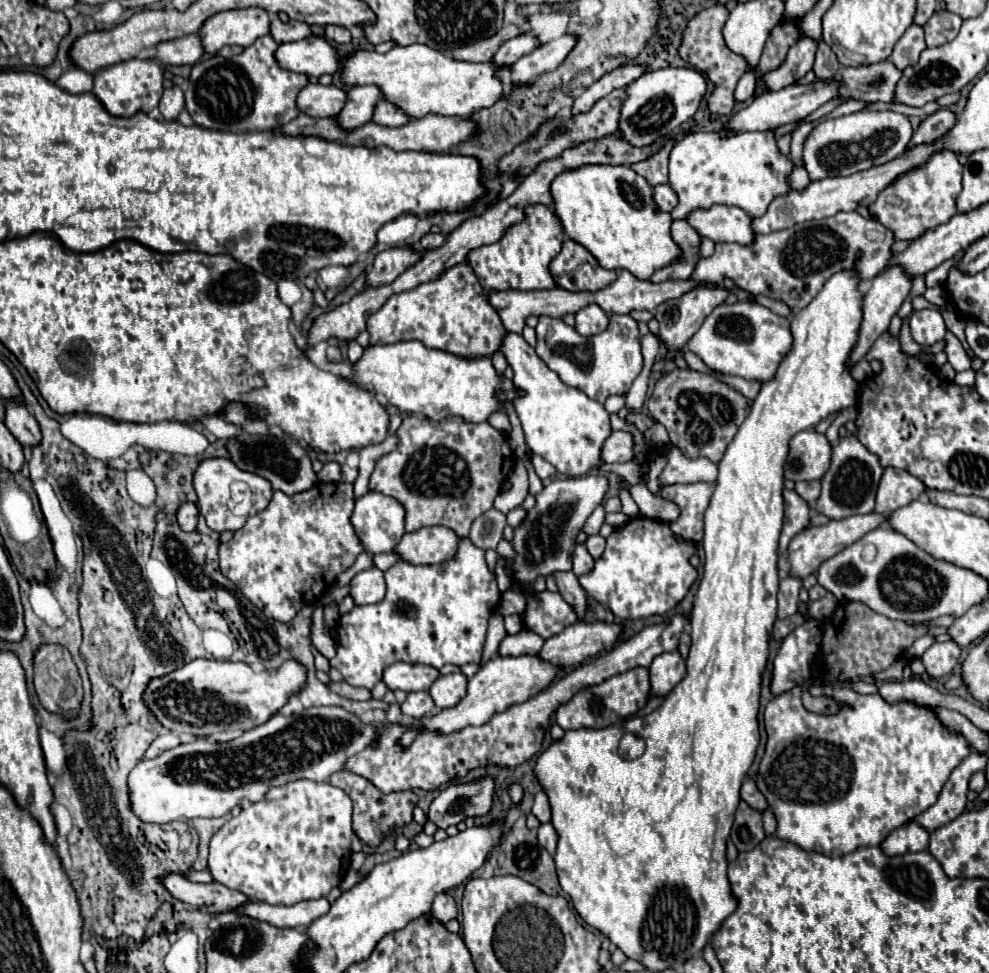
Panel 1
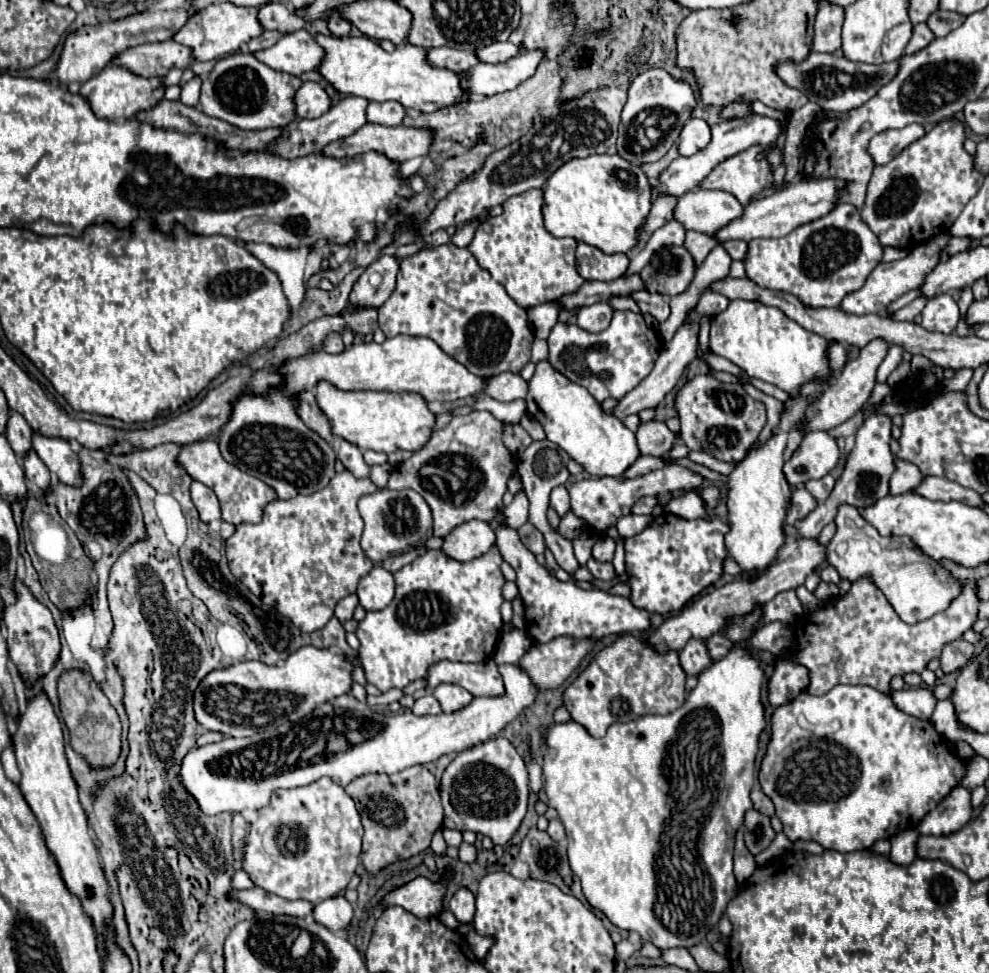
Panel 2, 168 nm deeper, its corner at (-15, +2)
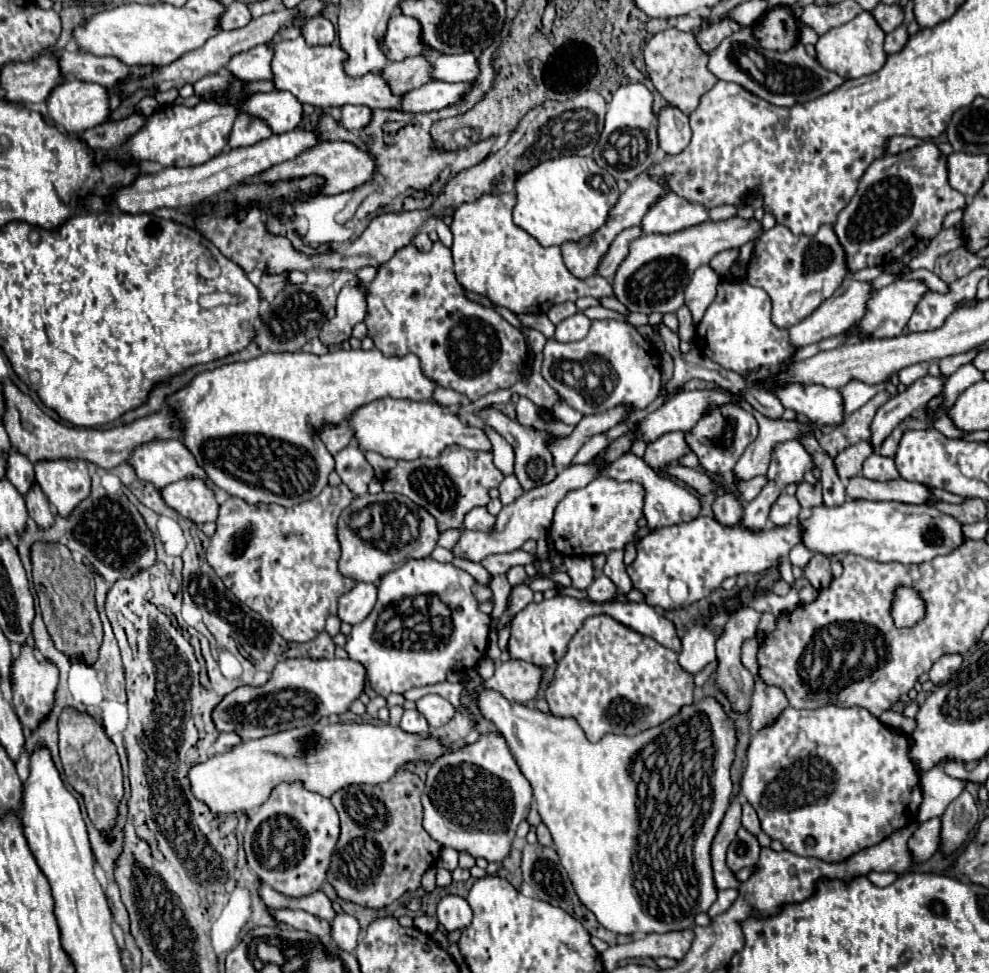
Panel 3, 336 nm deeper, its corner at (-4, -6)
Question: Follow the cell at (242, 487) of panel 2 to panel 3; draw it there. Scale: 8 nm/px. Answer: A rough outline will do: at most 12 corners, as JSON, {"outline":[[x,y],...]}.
{"outline":[[174,438],[138,444],[128,456],[140,480],[162,488],[204,470]]}

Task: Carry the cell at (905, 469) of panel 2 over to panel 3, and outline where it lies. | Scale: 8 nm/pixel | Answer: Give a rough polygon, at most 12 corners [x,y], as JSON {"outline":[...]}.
{"outline":[[878,452],[864,460],[862,476],[878,482],[900,478],[894,458]]}

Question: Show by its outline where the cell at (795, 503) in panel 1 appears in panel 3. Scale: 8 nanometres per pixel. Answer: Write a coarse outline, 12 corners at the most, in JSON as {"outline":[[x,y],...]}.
{"outline":[[780,494],[770,508],[776,526],[794,522],[800,504],[794,496]]}

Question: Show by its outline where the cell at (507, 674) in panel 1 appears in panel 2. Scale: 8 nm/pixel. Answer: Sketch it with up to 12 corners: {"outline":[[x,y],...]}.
{"outline":[[521,666],[453,714],[353,714],[193,748],[181,786],[203,814],[347,786],[489,740],[535,702]]}

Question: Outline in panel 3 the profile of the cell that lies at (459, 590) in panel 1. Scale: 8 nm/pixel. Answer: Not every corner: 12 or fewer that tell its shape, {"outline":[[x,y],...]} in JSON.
{"outline":[[432,558],[378,584],[346,638],[380,696],[486,654],[474,578]]}

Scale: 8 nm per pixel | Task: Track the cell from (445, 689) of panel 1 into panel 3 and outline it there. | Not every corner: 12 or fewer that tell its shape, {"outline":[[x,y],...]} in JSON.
{"outline":[[438,694],[416,702],[430,728],[440,728],[454,716],[454,706]]}

